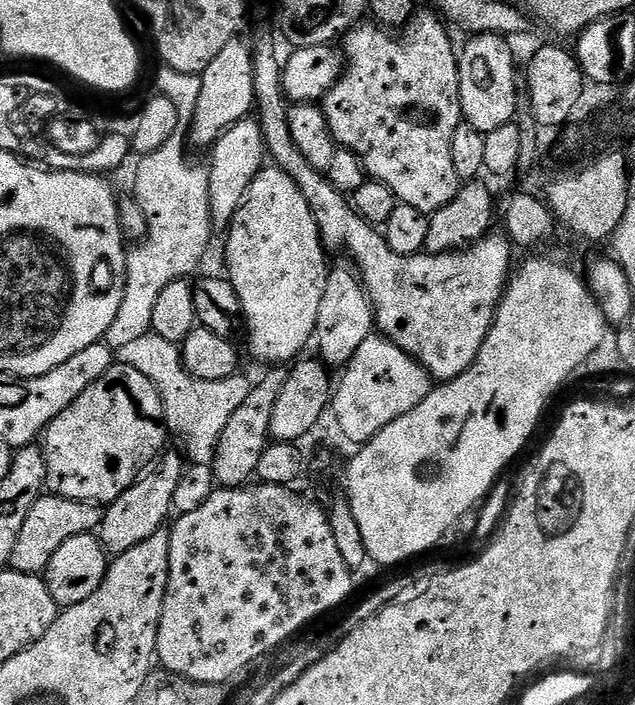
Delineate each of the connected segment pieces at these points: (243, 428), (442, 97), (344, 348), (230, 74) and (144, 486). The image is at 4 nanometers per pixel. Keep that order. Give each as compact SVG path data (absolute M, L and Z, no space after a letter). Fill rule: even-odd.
M272 366L268 373L259 381L253 383L250 394L234 410L234 418L226 422L226 430L222 430L222 438L218 438L218 450L214 454L214 462L210 472L221 488L242 488L255 477L258 461L267 450L272 431L270 418L274 418L274 402L278 402L278 394L282 394L282 386L286 386L289 369L284 366Z
M432 10L417 11L404 25L401 40L395 40L391 31L375 23L361 23L343 37L346 67L339 82L322 101L324 117L337 145L349 148L360 159L371 179L390 186L399 203L429 214L442 210L446 202L451 202L462 183L458 170L454 170L454 158L450 158L454 130L458 130L462 123L460 62L447 30L445 21Z
M347 263L344 264L338 265L337 268L335 265L329 271L314 337L315 343L320 343L319 359L332 370L343 369L350 363L358 351L358 346L362 346L362 342L366 342L366 338L374 332L374 313L368 293L364 291L359 275Z
M239 39L231 40L229 44L222 49L222 54L218 54L218 58L214 58L214 62L210 62L210 66L206 66L204 72L199 73L202 82L202 90L198 93L198 106L192 111L192 119L190 127L192 127L192 140L198 147L204 150L211 149L212 145L218 142L218 138L227 128L234 126L239 120L249 119L250 113L253 111L256 95L254 94L254 66L252 65L253 49L248 48L244 44L240 44Z
M171 450L165 451L155 461L151 470L145 471L136 483L131 484L117 500L113 500L104 508L104 517L100 523L98 535L100 545L104 547L109 557L115 558L126 554L126 550L134 550L134 546L146 542L146 538L161 531L169 523L173 515L172 503L176 500L176 491L179 490L180 483L184 480L186 460L181 453L180 456ZM168 515L170 515L169 520Z

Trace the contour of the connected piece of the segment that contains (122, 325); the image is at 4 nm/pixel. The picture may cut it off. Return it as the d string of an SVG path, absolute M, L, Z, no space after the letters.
M177 134L171 136L162 146L158 146L158 150L141 155L140 165L136 168L136 189L134 195L138 206L142 206L142 214L146 214L146 222L148 223L148 237L145 238L143 244L133 247L128 253L128 281L126 282L126 290L122 294L122 306L118 306L118 318L114 318L114 322L110 326L110 330L106 330L103 343L109 344L112 349L121 348L128 345L137 338L142 338L142 334L152 331L152 323L154 322L154 305L158 303L158 294L162 294L162 290L166 290L166 286L170 286L170 282L175 280L183 280L191 277L191 272L199 266L204 260L204 255L208 252L208 247L212 244L212 232L214 233L214 225L212 223L212 215L210 214L210 182L208 181L208 169L203 163L195 164L188 157L188 152L184 149L183 135Z

